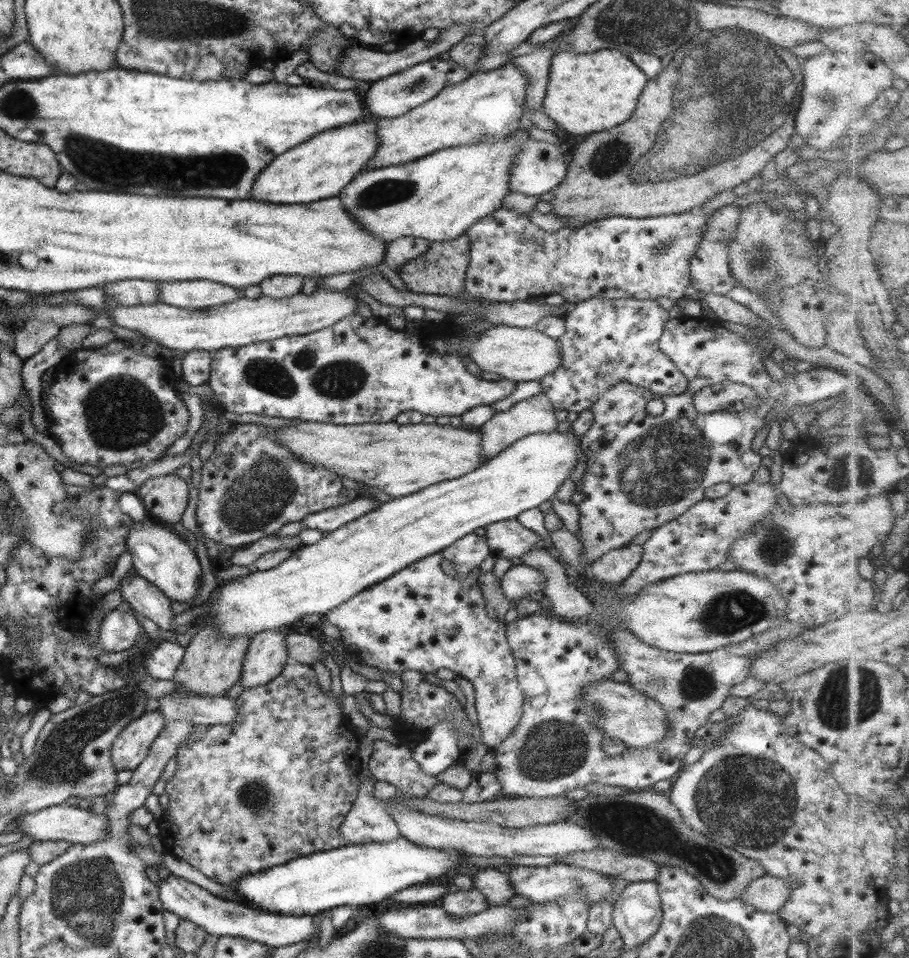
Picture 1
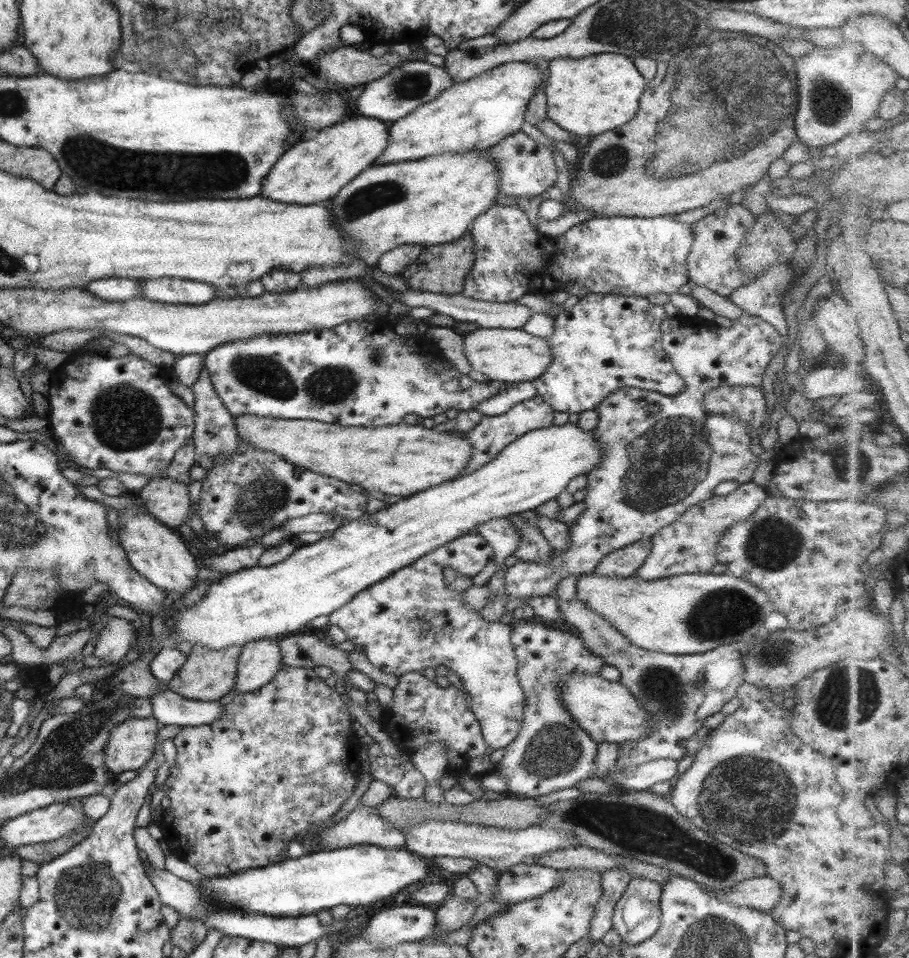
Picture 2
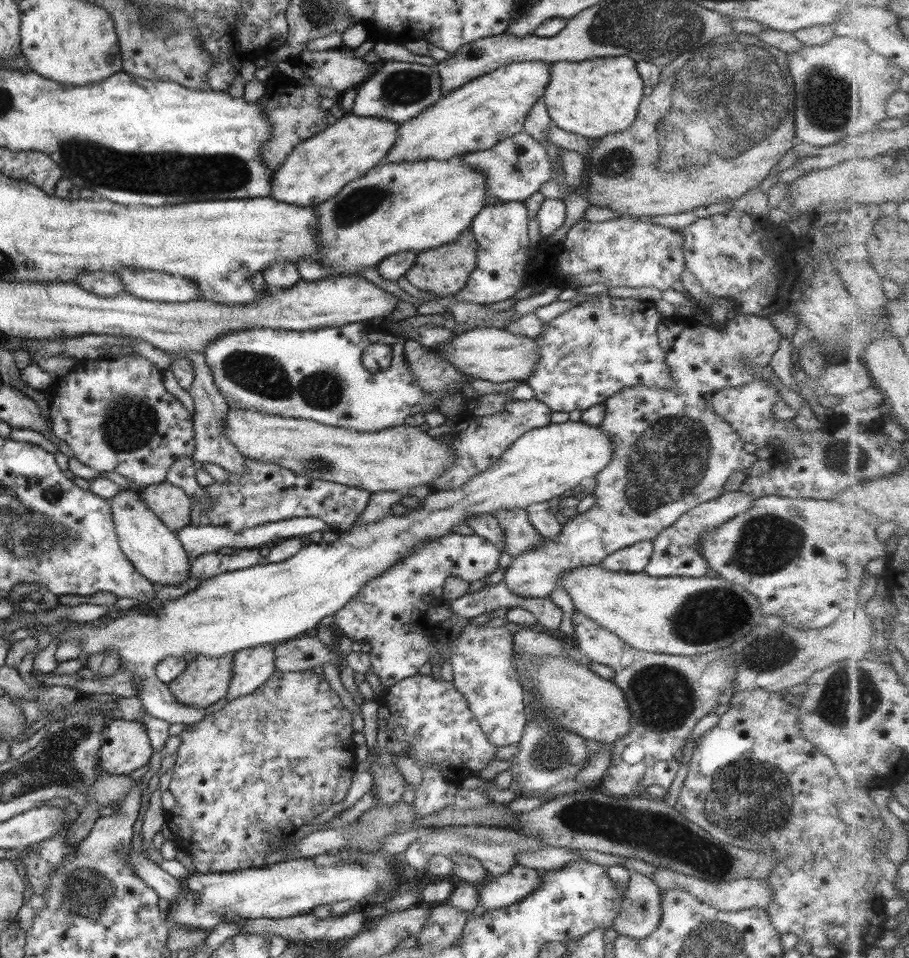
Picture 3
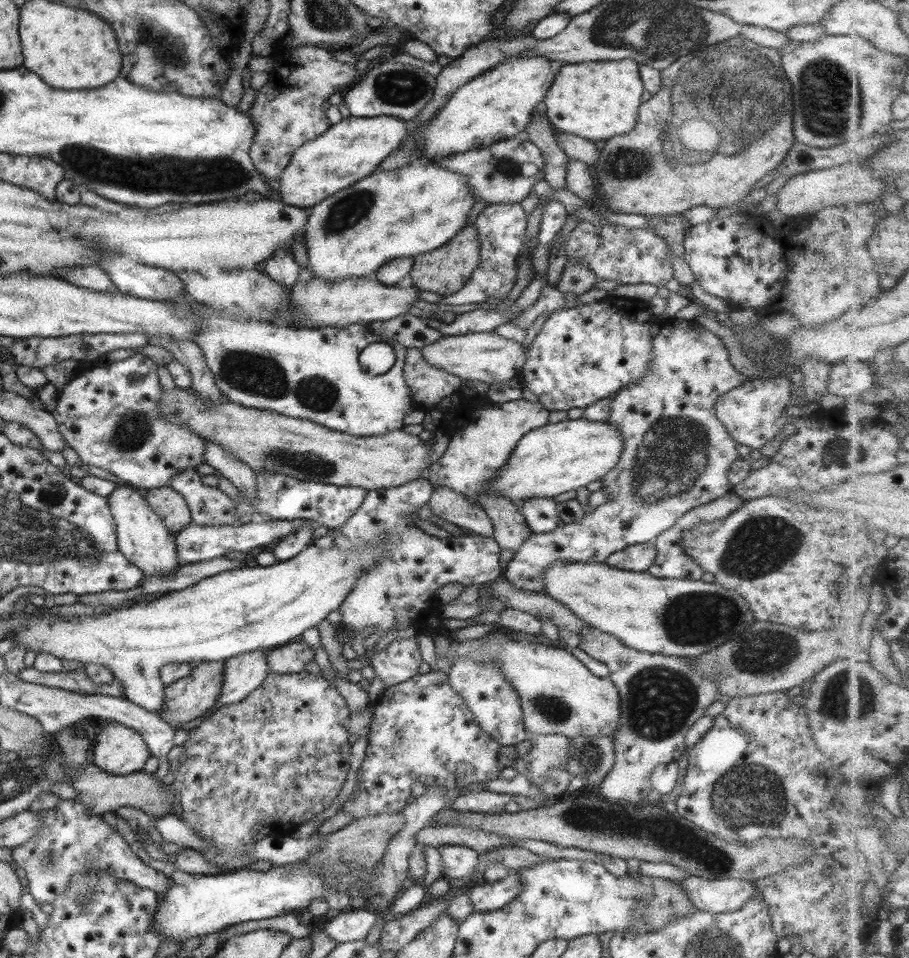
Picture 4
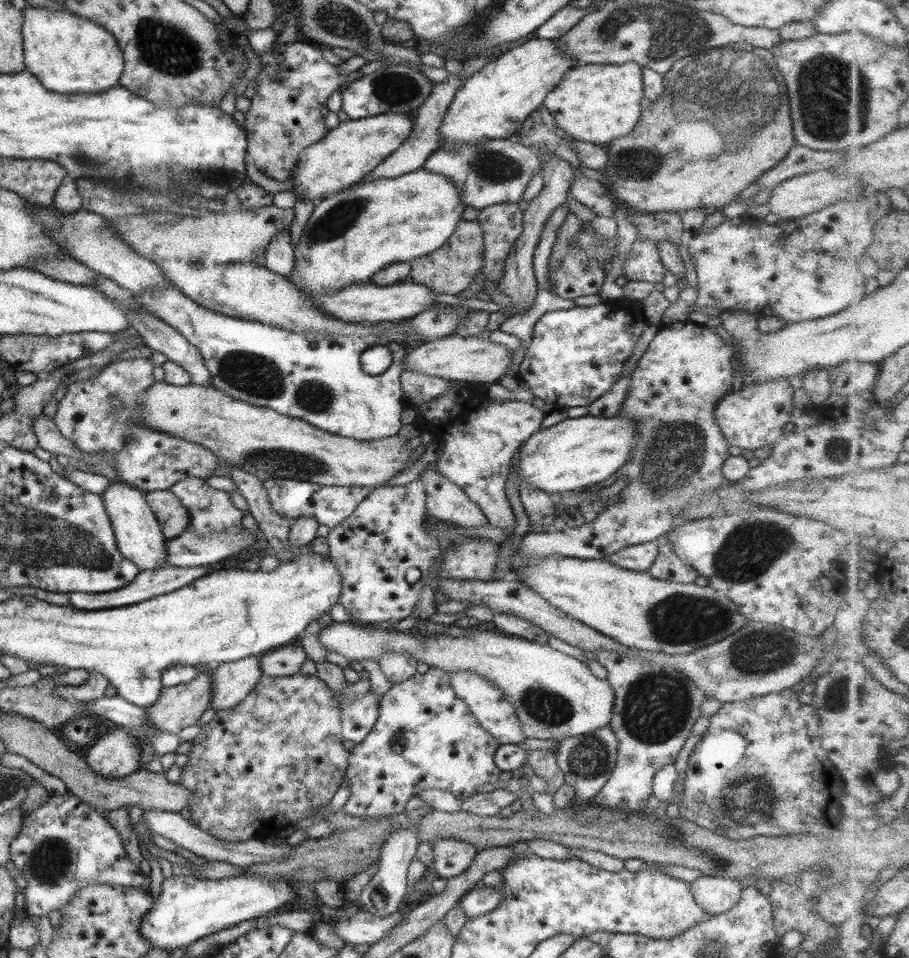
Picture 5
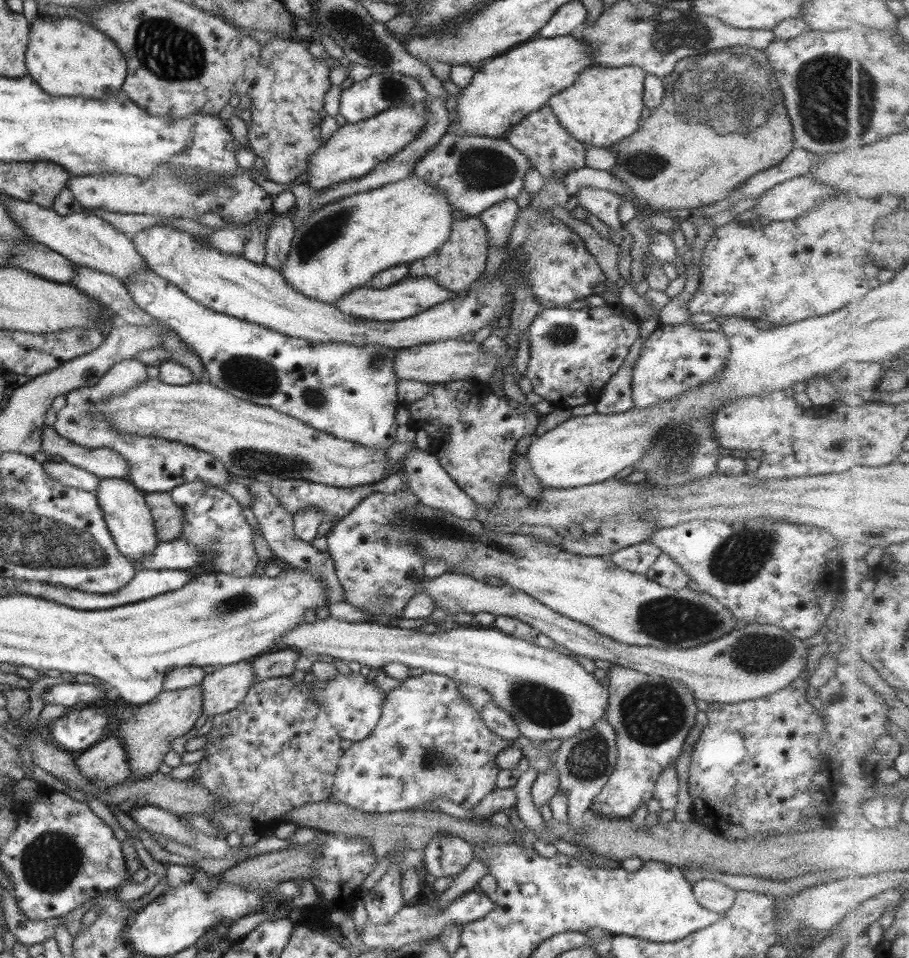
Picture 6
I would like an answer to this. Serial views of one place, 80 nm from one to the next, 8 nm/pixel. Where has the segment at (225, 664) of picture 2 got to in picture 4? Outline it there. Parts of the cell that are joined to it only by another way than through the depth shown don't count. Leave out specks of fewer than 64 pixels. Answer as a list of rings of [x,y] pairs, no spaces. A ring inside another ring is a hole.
[[[223,661],[199,662],[185,678],[180,678],[171,684],[164,685],[160,717],[167,726],[176,730],[180,724],[189,722],[193,718],[199,718],[215,704],[222,683],[222,666]]]

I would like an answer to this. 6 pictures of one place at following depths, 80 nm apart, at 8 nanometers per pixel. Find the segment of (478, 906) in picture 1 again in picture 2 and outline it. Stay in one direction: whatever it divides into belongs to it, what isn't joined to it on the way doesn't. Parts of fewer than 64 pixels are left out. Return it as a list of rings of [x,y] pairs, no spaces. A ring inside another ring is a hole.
[[[455,896],[444,900],[442,905],[434,910],[435,922],[438,926],[437,935],[445,935],[465,926],[476,906],[475,902],[469,903],[469,901],[463,901]]]

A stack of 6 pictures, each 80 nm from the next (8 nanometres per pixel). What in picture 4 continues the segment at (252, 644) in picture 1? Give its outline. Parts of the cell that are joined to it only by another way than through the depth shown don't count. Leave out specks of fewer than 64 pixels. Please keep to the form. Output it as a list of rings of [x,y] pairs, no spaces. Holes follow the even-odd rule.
[[[253,650],[224,660],[222,683],[216,701],[221,707],[241,702],[263,682],[267,673],[265,650]]]

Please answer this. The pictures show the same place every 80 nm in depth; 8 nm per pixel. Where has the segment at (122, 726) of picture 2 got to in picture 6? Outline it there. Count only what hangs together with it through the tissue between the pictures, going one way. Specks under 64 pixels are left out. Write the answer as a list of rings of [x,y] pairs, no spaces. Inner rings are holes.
[[[118,736],[97,741],[75,758],[75,767],[95,788],[111,788],[130,776],[129,763]]]

